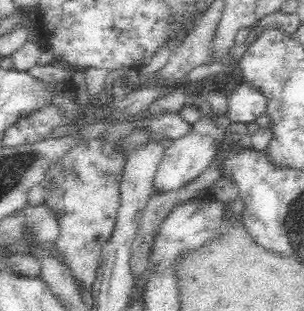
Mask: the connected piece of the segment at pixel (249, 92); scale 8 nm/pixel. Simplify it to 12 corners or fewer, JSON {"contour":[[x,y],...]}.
{"contour":[[242,82],[227,96],[230,122],[266,113],[262,90]]}

